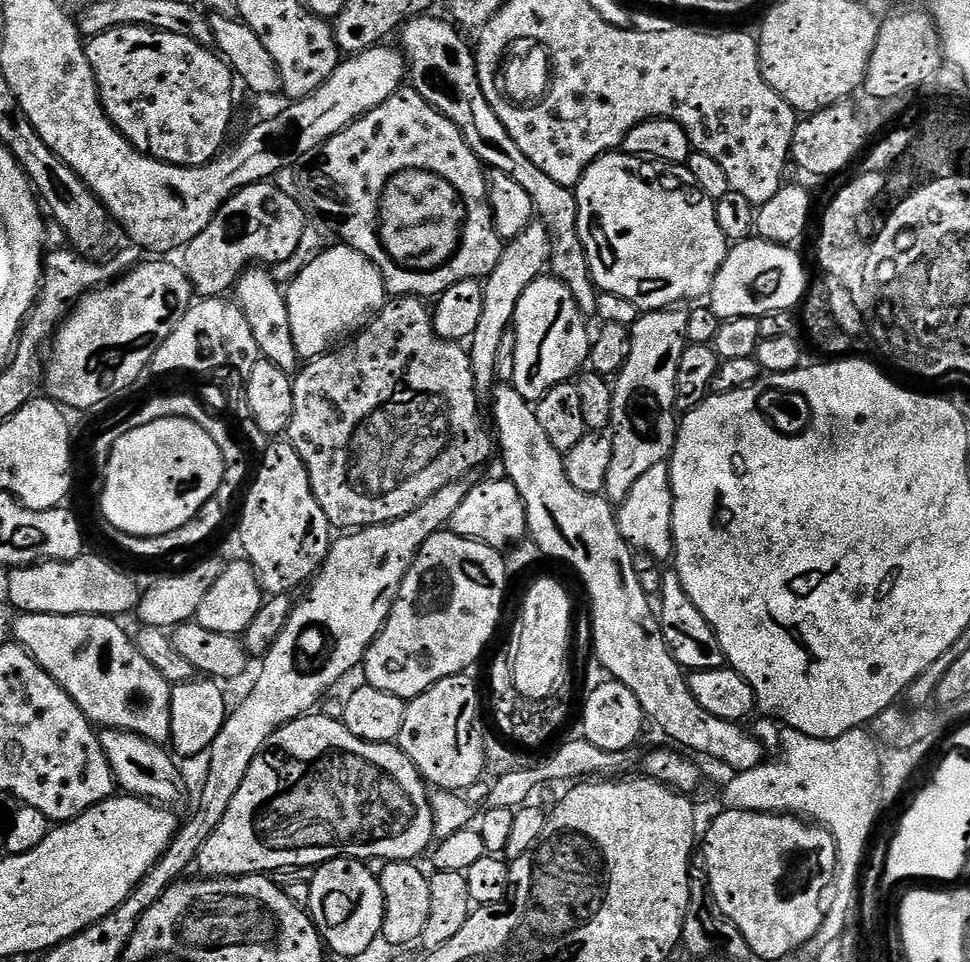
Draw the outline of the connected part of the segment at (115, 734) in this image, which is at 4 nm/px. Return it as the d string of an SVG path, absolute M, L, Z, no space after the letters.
M105 728L99 737L100 746L112 767L112 777L127 795L138 796L141 800L150 800L161 806L172 806L179 798L180 772L176 769L177 761L164 744L155 744L152 740L132 732L120 732L117 728Z

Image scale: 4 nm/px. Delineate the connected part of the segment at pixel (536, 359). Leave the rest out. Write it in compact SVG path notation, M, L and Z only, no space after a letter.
M551 274L539 276L526 294L518 298L511 331L516 333L514 374L510 381L518 394L529 402L538 402L554 386L569 383L580 367L589 363L590 334L570 286Z

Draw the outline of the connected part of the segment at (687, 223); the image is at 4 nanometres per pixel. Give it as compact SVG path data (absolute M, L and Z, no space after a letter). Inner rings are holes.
M619 151L609 152L607 156L600 156L592 165L585 170L582 178L575 186L576 205L578 206L578 234L582 246L586 250L588 259L588 269L592 271L592 282L600 292L618 294L618 298L626 298L626 302L634 302L644 312L656 312L660 308L670 308L684 302L684 299L696 300L707 297L712 289L714 278L722 266L722 262L728 256L730 241L724 236L722 227L718 222L716 213L717 201L706 198L694 186L683 188L680 184L651 184L648 180L643 180L638 173L632 169L633 161L627 155Z

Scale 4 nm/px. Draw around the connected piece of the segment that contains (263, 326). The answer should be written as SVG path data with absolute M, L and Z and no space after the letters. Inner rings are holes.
M264 266L245 268L234 285L234 302L250 322L250 331L254 333L254 342L258 342L263 359L274 362L283 372L295 373L298 368L298 357L294 346L294 334L290 334L290 310L288 298L283 287L276 285L269 269Z

